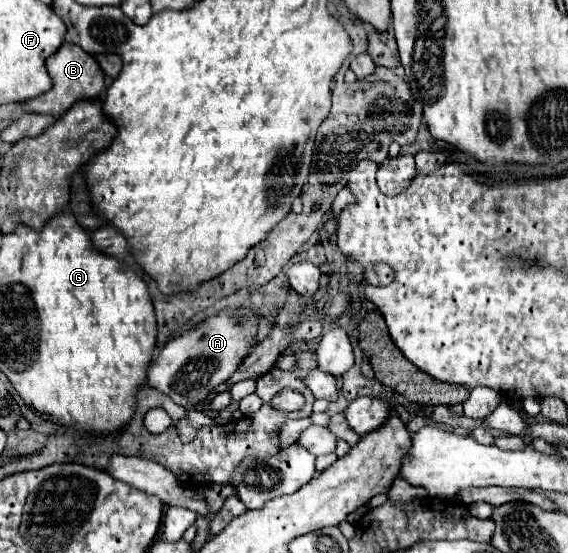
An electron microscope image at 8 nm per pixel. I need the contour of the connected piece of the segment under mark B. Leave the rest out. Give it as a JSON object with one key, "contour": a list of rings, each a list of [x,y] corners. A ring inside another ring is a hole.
{"contour":[[[64,43],[52,57],[48,57],[46,67],[48,67],[48,73],[50,73],[50,77],[54,81],[54,87],[50,91],[46,91],[44,95],[22,103],[22,107],[26,111],[32,111],[32,113],[48,113],[48,115],[60,117],[62,113],[66,113],[80,99],[88,99],[88,101],[100,99],[102,97],[102,91],[106,89],[106,75],[100,69],[96,57],[90,55],[90,53],[86,53],[84,49],[80,49],[78,45]]]}

